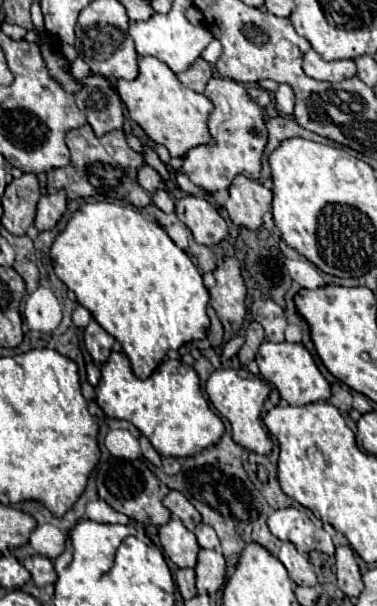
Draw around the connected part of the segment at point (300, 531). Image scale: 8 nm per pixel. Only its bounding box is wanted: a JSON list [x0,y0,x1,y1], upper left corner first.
[268,508,314,554]

